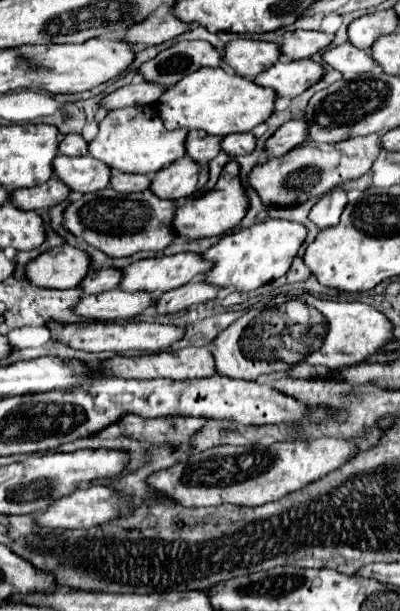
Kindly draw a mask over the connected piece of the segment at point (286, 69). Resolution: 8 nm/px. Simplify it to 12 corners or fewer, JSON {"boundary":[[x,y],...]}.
{"boundary":[[278,60],[254,78],[294,98],[322,78],[312,60]]}

